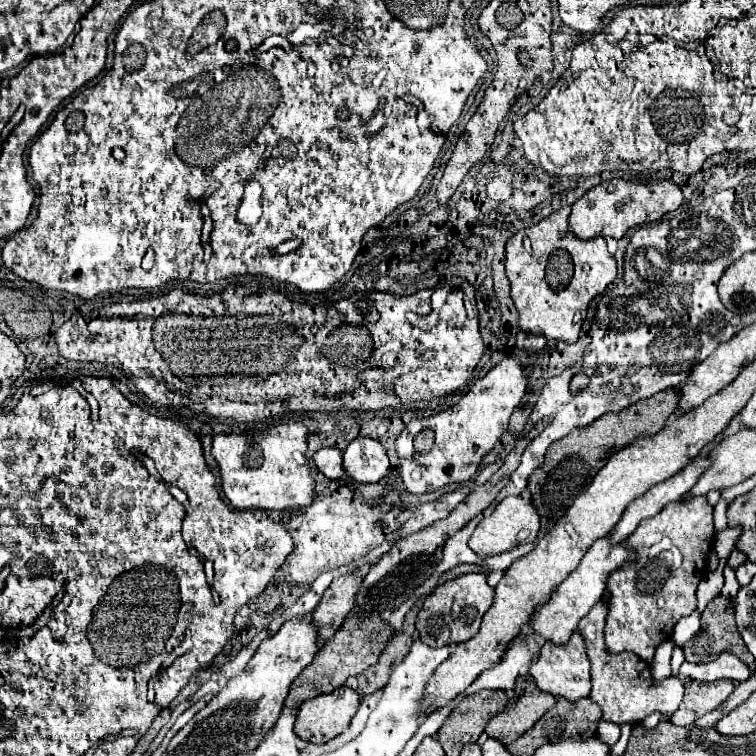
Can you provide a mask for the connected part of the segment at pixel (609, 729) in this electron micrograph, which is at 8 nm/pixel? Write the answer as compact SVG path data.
M602 718L602 722L596 724L596 736L598 736L604 744L616 744L618 738L620 738L620 726Z

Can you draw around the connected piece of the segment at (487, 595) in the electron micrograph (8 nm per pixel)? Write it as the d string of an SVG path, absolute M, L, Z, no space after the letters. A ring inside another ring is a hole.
M482 572L464 574L454 580L444 582L442 586L438 586L434 590L432 596L426 598L422 610L418 612L416 628L420 632L420 640L432 648L440 648L440 646L446 646L452 642L456 642L456 644L466 642L468 638L472 638L478 632L482 616L492 604L492 596L494 596L494 588L488 586L486 574L482 574Z

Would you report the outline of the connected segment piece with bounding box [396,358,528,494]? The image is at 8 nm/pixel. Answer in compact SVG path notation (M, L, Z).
M506 358L498 366L494 366L484 378L480 378L458 404L454 404L452 408L448 408L436 416L410 422L402 430L402 434L396 438L396 454L400 458L398 472L400 472L400 478L404 482L404 488L410 494L424 494L424 492L438 490L446 484L468 482L476 474L482 458L496 446L500 436L506 432L510 416L526 392L526 384L528 382L522 374L520 364L512 358Z

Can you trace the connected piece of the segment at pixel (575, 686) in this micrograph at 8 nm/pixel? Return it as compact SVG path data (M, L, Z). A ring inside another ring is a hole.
M578 632L572 634L570 642L556 646L552 642L546 642L540 650L538 662L530 668L530 676L536 680L538 688L544 692L550 692L554 696L564 696L568 700L578 700L590 694L590 662L584 652L584 642Z

